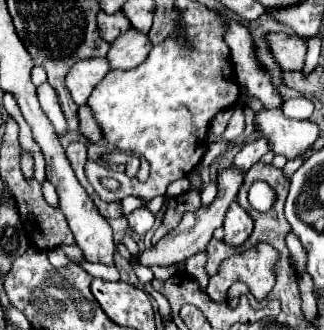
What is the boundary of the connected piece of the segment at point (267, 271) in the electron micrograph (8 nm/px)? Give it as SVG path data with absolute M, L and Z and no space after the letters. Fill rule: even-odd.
M257 243L249 251L233 255L219 265L219 271L209 277L207 295L213 301L225 303L227 291L233 283L241 281L257 299L265 299L275 287L275 265L279 261L277 249L269 243Z

